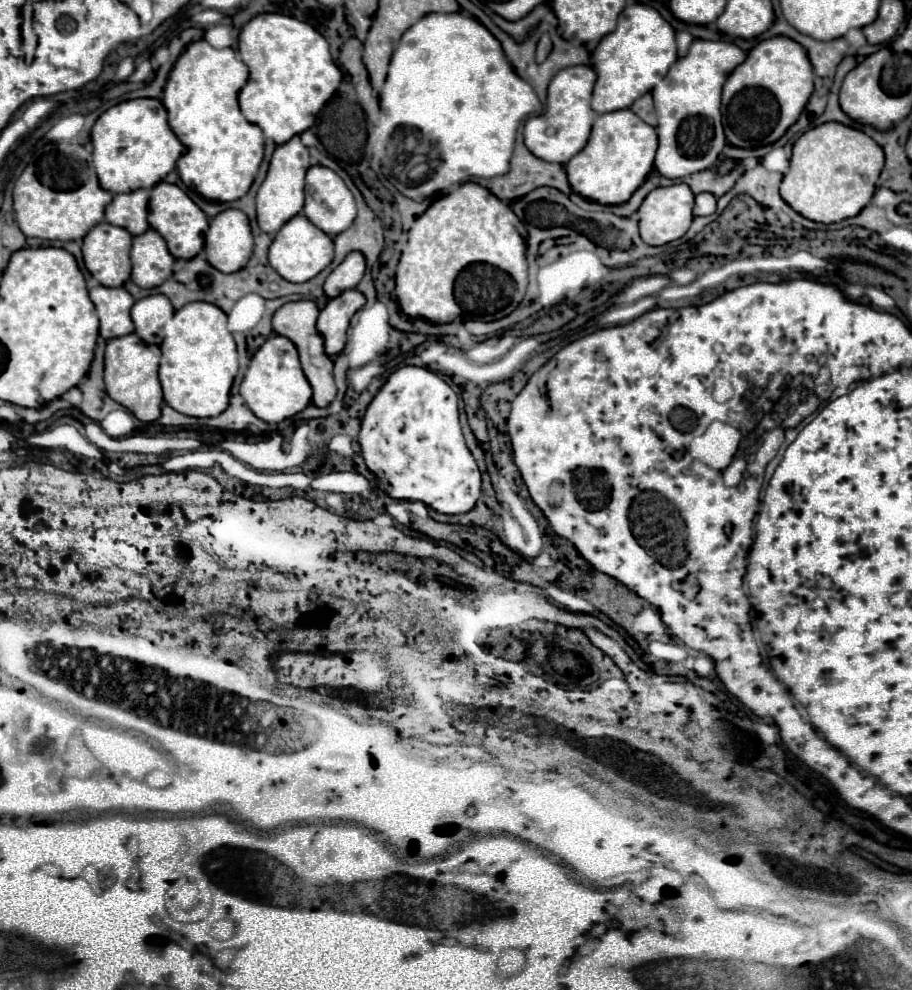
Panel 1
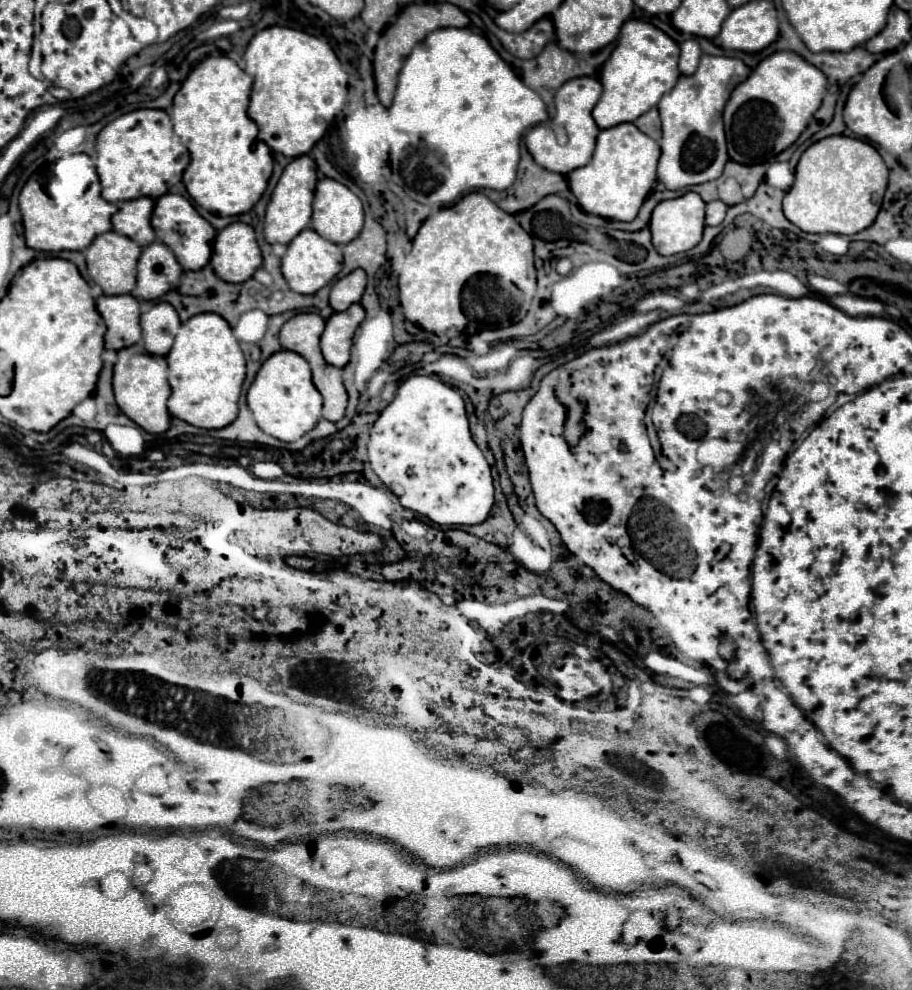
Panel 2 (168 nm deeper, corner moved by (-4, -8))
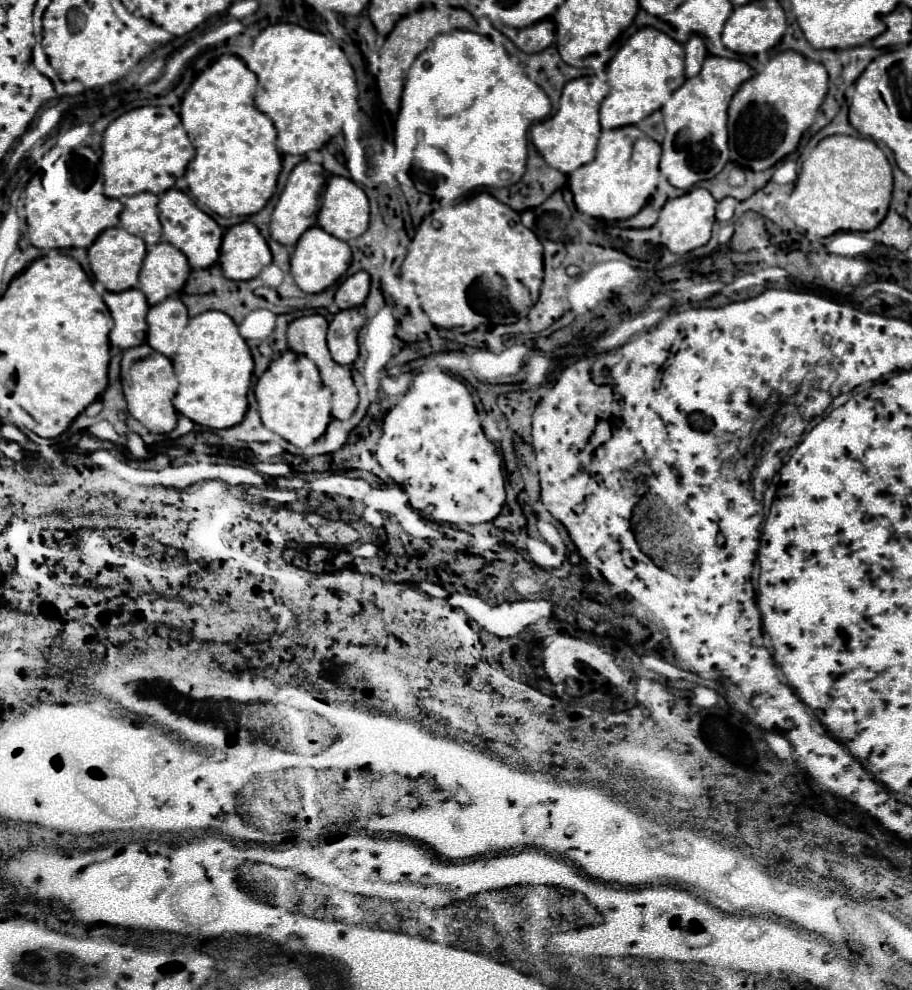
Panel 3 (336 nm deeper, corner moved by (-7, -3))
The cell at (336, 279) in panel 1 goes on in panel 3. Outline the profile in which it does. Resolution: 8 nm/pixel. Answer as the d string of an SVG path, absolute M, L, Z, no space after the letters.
M357 272L349 278L345 278L335 294L335 304L345 310L345 308L355 308L365 302L369 294L369 274L367 272Z

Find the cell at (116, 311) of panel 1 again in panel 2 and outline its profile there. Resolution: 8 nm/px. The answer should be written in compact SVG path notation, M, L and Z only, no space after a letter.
M102 295L96 299L96 309L98 313L102 315L108 331L106 331L106 349L124 349L124 347L130 347L134 343L140 341L140 305L138 305L138 299L132 297L132 295L116 295L116 297L108 297L108 295Z

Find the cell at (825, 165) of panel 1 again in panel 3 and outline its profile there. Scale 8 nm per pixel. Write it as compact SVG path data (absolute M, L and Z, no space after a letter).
M829 136L805 160L789 196L787 214L805 232L831 236L839 230L873 230L885 218L893 192L893 172L885 154L865 138Z

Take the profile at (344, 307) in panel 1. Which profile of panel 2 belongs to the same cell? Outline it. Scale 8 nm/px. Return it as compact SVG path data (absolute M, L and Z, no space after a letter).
M360 303L350 305L350 309L342 313L334 313L326 321L326 329L320 339L322 355L324 359L334 367L344 367L350 359L350 347L352 347L352 335L356 327L364 319L364 307Z

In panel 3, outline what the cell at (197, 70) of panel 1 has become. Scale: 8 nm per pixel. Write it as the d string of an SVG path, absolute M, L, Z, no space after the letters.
M225 54L207 70L203 70L191 84L181 102L181 124L189 132L195 158L191 160L185 178L189 182L189 194L205 213L212 216L231 218L231 216L251 216L263 210L274 193L282 168L282 154L275 144L277 130L269 116L259 112L253 102L257 86L257 76L245 66L237 56Z

